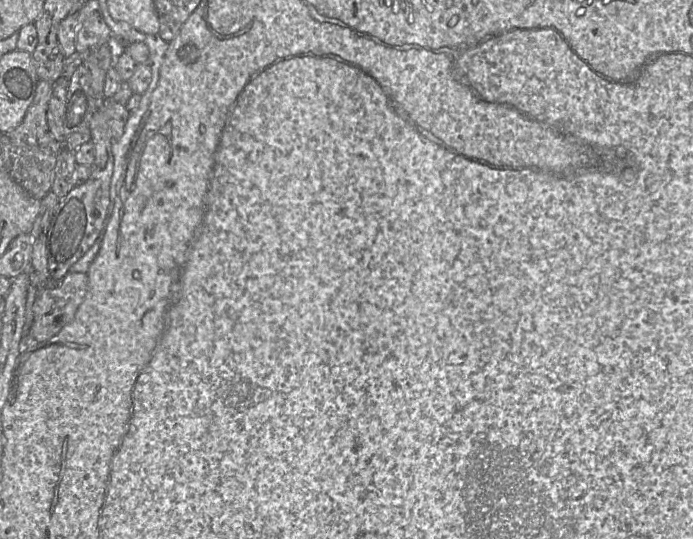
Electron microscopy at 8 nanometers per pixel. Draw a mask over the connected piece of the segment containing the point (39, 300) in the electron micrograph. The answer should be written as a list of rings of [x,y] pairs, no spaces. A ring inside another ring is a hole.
[[[69,272],[54,286],[41,288],[33,304],[30,335],[37,342],[55,336],[72,321],[87,292],[86,273]]]

